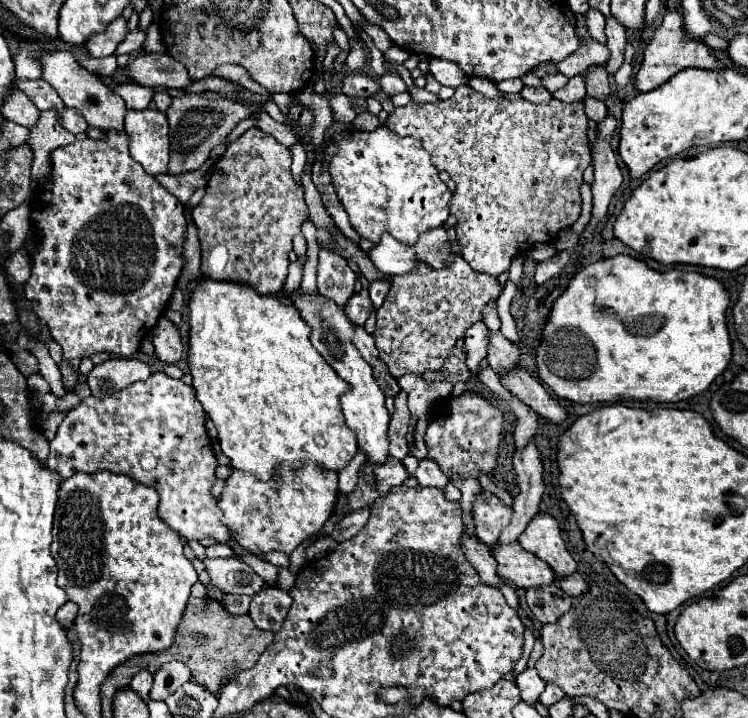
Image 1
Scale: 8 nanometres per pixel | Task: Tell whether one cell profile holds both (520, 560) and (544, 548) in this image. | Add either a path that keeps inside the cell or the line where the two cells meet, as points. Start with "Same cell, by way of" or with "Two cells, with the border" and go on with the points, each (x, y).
Two cells, with the border (518, 542), (526, 551), (530, 551), (530, 553), (537, 555), (548, 563), (553, 569), (553, 574), (556, 574), (558, 581)

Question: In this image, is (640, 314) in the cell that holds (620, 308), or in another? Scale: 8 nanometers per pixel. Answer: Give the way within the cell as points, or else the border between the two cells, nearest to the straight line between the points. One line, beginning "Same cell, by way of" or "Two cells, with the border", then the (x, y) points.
Same cell, by way of (629, 314)

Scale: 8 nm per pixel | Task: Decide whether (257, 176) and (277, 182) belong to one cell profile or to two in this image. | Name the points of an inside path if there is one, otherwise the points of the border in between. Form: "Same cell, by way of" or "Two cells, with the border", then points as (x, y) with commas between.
Same cell, by way of (257, 187), (264, 179)

